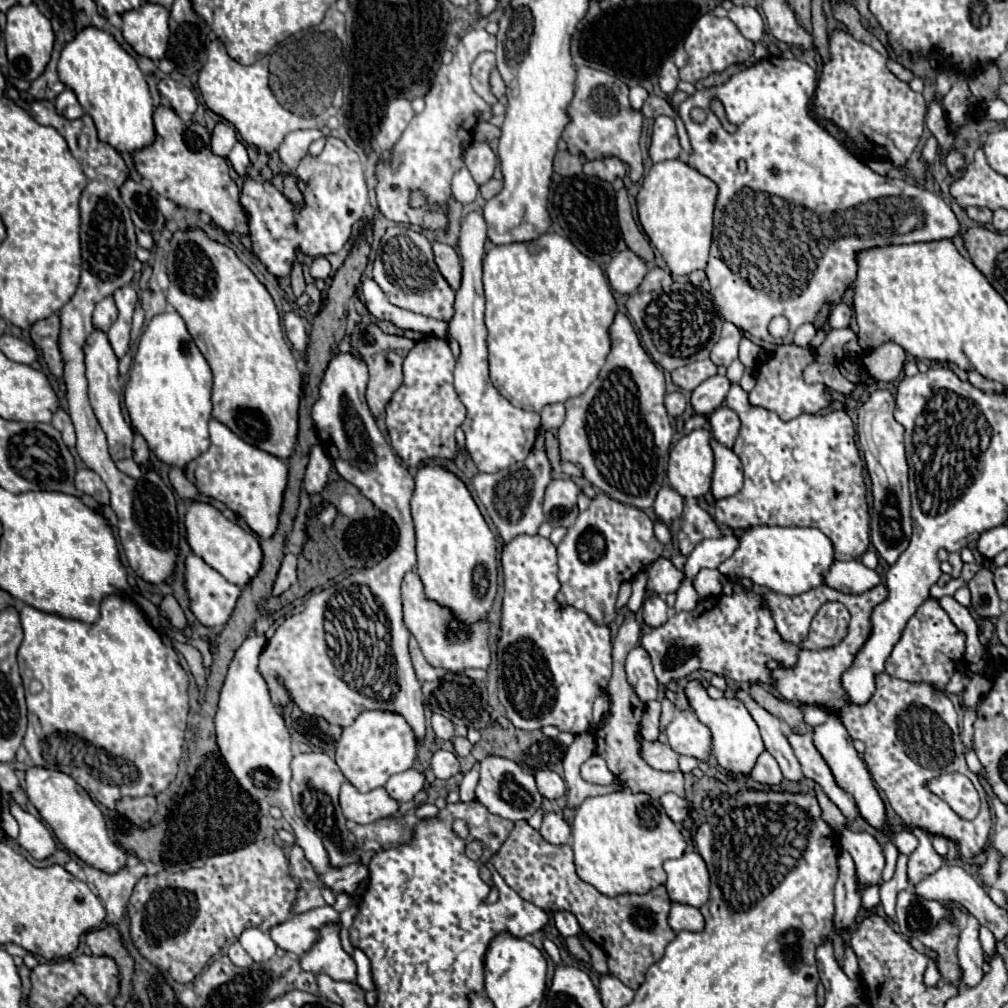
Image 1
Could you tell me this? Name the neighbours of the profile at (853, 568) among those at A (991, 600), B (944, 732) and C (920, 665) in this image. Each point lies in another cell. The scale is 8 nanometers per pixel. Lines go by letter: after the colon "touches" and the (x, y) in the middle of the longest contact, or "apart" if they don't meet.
A: apart
B: touches (850, 593)
C: apart

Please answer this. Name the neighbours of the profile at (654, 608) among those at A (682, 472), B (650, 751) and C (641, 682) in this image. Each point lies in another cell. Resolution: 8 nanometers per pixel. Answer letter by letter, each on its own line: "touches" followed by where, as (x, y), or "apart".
A: apart
B: apart
C: apart

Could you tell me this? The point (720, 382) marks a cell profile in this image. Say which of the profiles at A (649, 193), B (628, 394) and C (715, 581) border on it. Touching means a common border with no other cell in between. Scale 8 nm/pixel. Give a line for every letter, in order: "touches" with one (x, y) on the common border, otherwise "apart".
A: apart
B: apart
C: apart

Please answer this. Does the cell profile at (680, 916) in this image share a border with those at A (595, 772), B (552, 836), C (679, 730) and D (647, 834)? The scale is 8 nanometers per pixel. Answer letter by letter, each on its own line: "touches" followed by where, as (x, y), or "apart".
A: apart
B: apart
C: apart
D: apart

